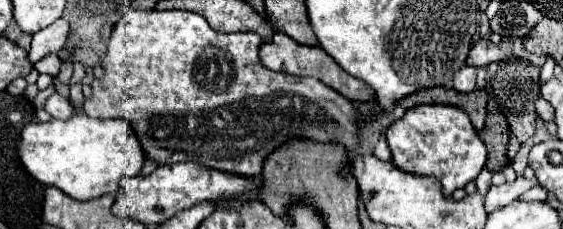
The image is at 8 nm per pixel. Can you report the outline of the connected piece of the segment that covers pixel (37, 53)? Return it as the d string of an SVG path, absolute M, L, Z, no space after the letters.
M57 19L53 25L49 25L47 29L41 29L33 35L33 43L31 43L31 51L29 51L29 61L37 63L39 59L43 59L43 47L47 51L59 51L63 49L65 41L69 35L69 25L65 19Z

